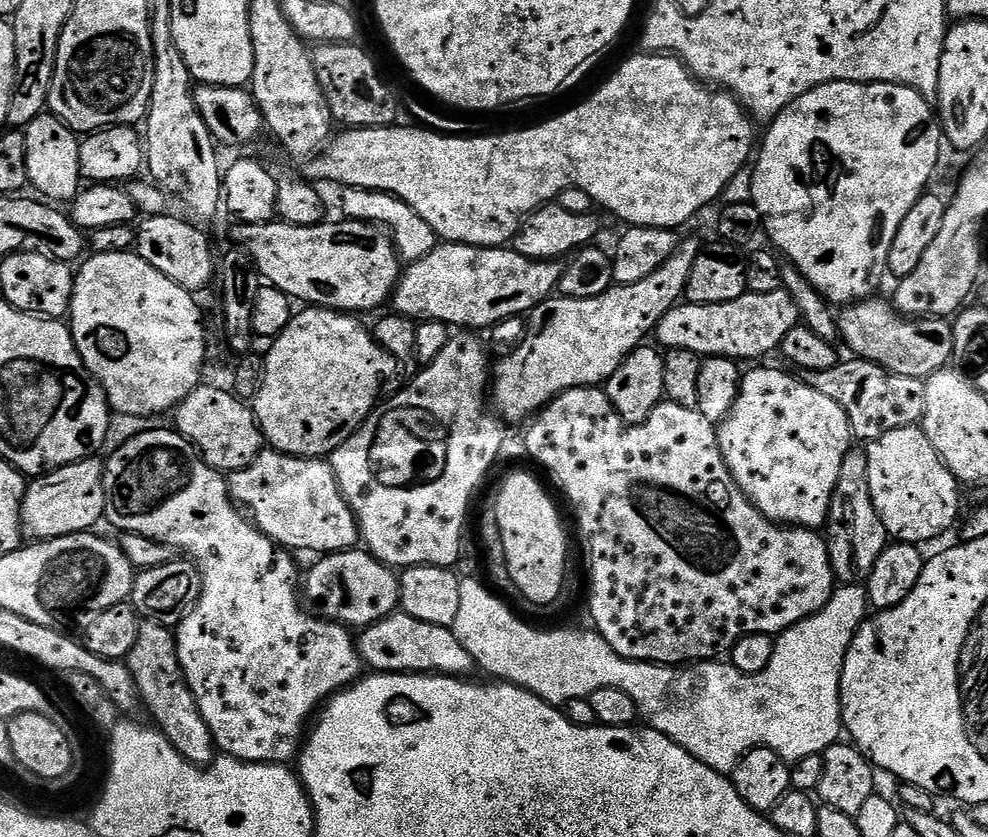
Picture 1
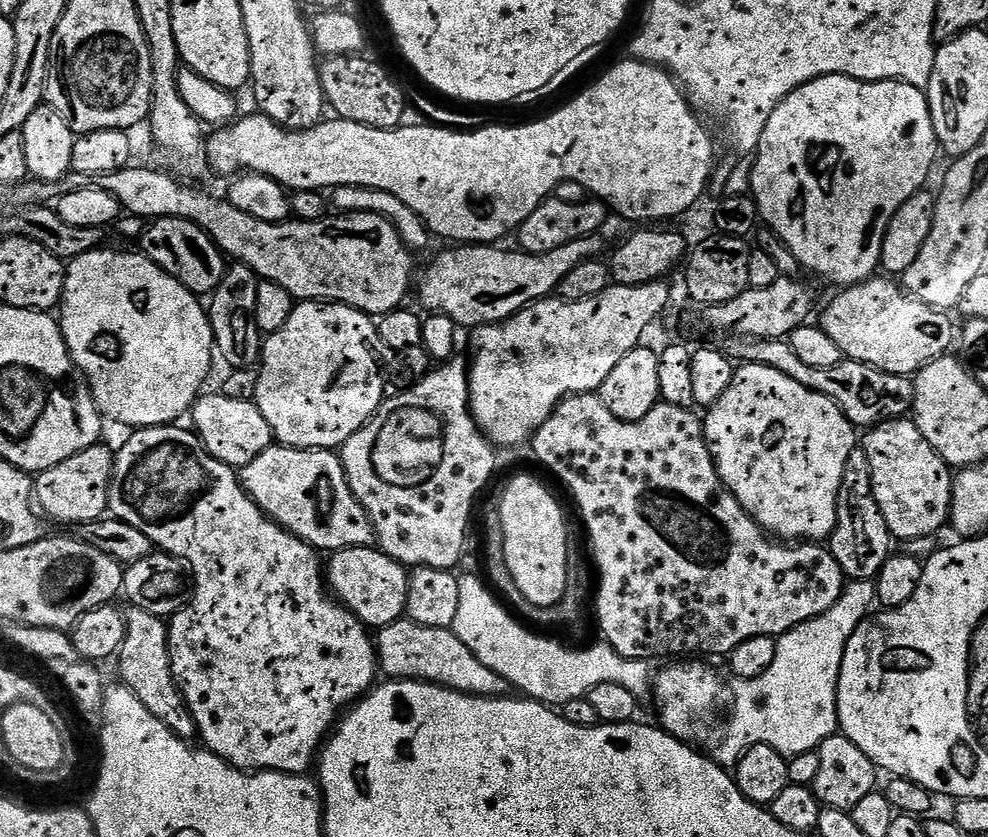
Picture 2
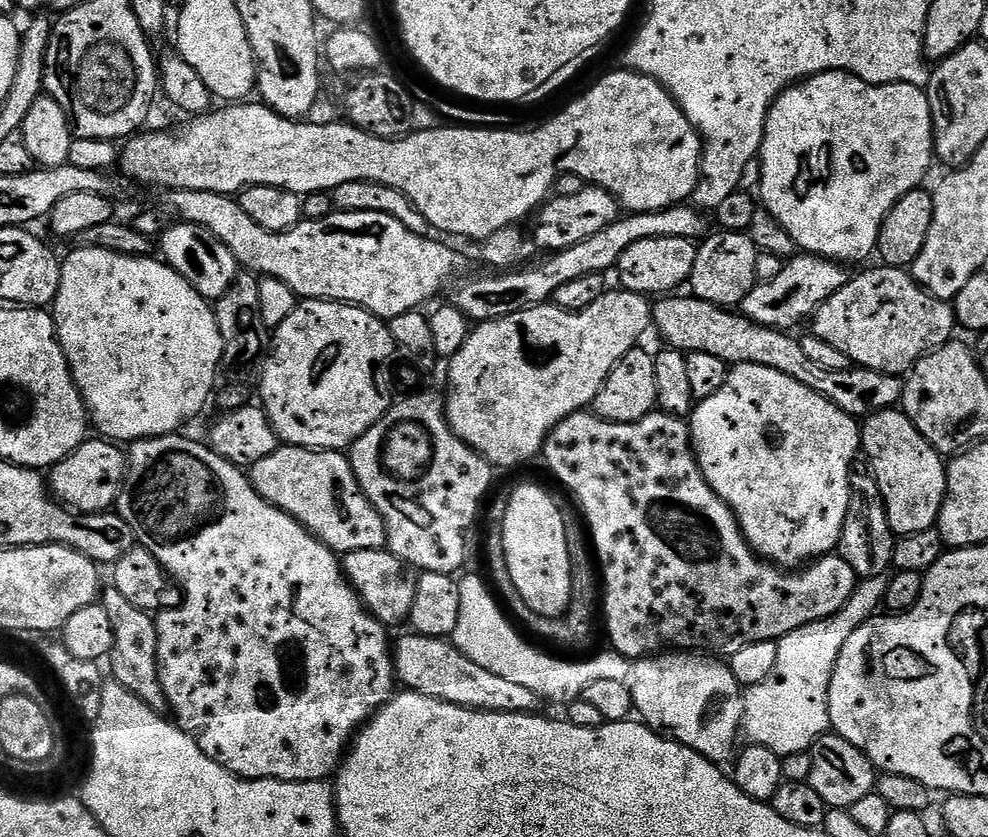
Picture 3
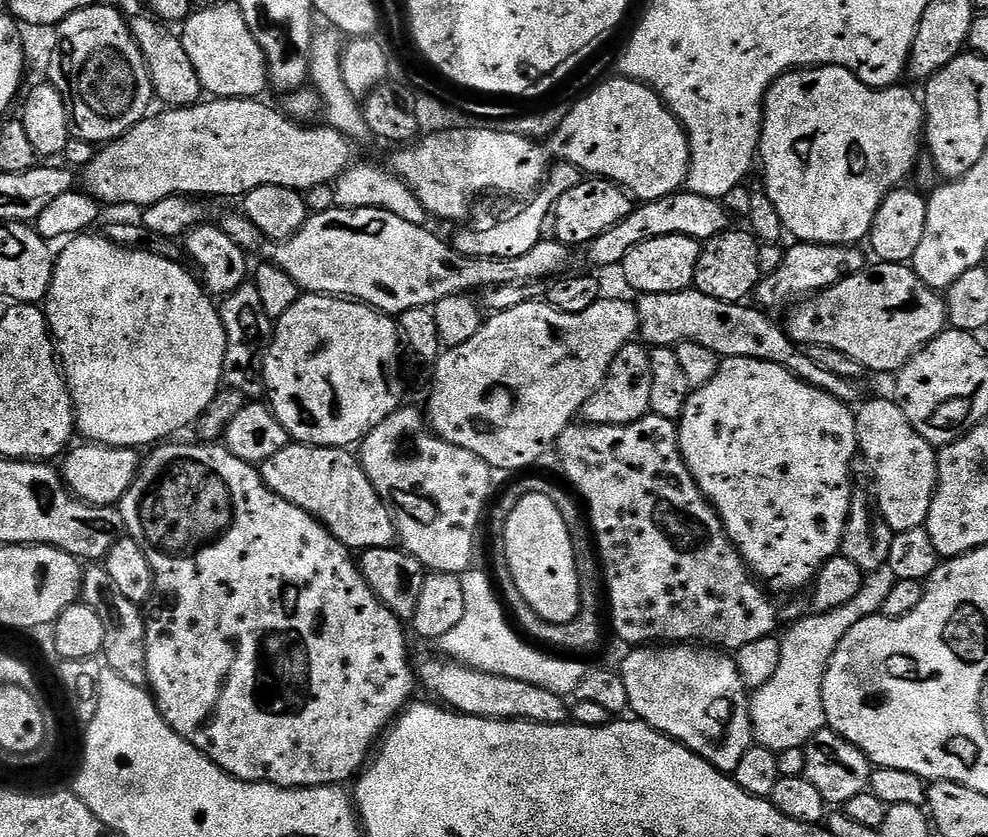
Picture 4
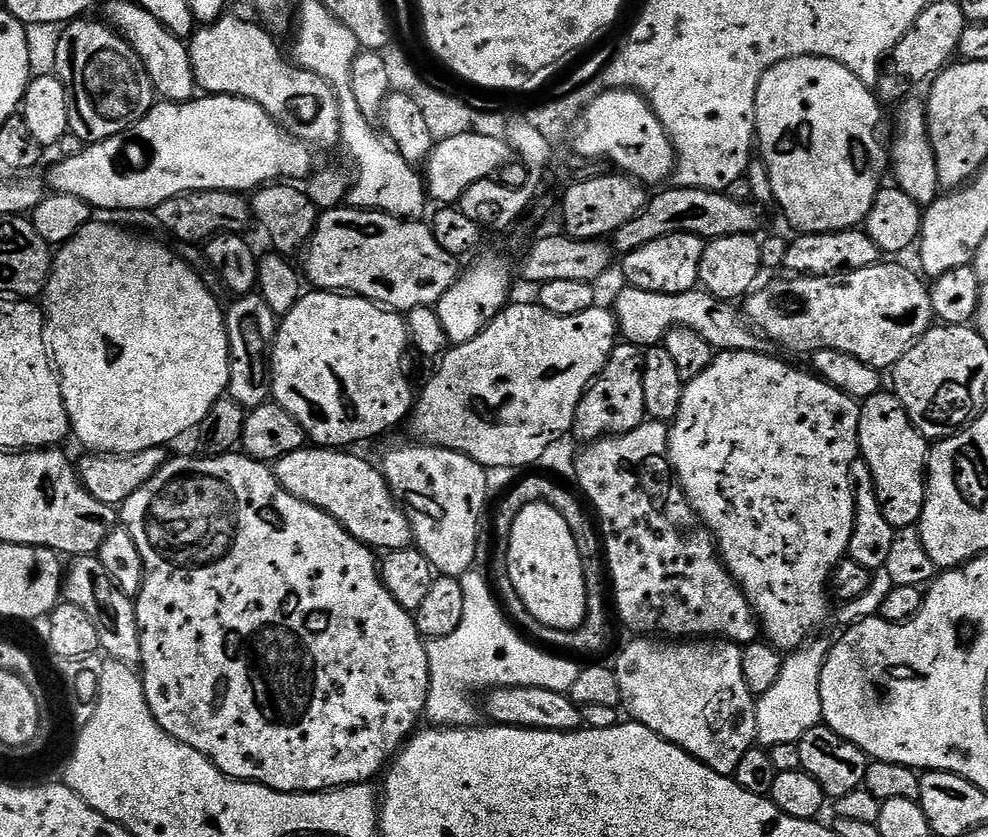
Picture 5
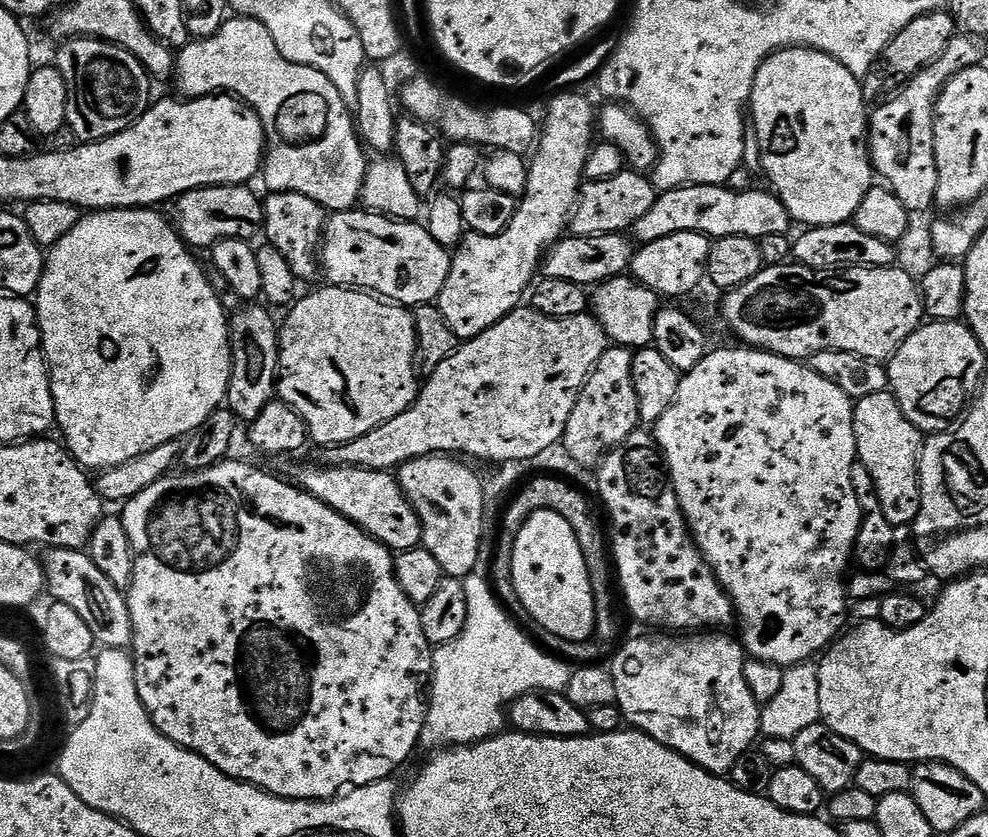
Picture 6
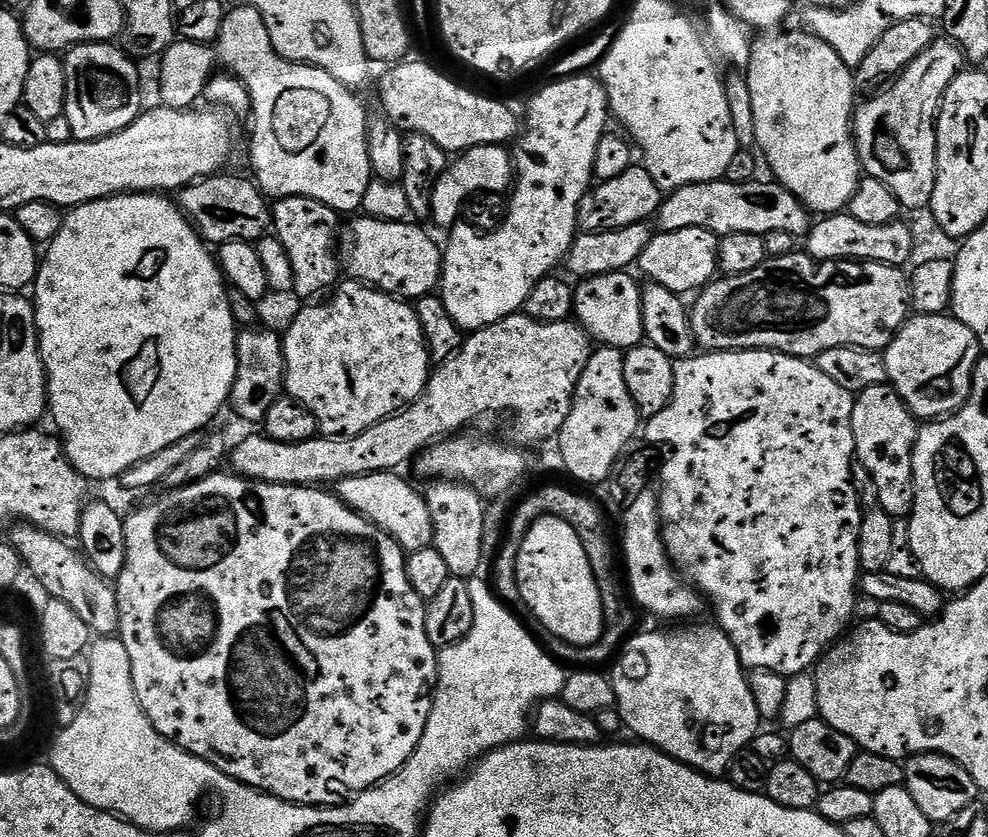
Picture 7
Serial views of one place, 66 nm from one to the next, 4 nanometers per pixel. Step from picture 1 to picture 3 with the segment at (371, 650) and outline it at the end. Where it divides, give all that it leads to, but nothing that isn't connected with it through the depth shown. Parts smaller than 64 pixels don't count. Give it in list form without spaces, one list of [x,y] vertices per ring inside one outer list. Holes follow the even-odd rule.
[[[409,631],[394,644],[394,663],[396,666],[396,679],[409,692],[426,694],[430,698],[438,698],[442,702],[450,702],[454,706],[473,708],[475,712],[531,712],[535,713],[539,704],[542,704],[541,697],[530,690],[530,686],[521,686],[502,674],[494,674],[494,670],[486,670],[478,666],[478,662],[470,662],[462,650],[453,644],[451,639],[442,636],[423,636],[420,632]]]

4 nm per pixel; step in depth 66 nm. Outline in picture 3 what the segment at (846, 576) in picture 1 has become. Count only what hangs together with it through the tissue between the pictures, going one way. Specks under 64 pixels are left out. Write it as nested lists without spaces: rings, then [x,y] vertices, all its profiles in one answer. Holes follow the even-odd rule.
[[[857,475],[852,482],[852,493],[850,494],[850,506],[846,510],[846,522],[842,526],[840,543],[838,545],[838,554],[846,562],[850,562],[850,570],[856,572],[857,577],[869,580],[875,576],[883,576],[893,567],[892,555],[894,554],[897,537],[892,535],[890,522],[886,518],[884,509],[884,500],[880,497],[880,491],[876,481],[867,475]]]

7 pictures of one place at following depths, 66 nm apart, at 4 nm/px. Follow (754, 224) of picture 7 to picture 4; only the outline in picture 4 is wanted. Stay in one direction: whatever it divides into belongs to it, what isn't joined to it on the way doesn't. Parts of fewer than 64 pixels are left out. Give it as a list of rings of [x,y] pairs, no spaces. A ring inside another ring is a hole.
[[[681,190],[672,196],[649,200],[633,207],[632,213],[618,226],[610,226],[606,234],[598,234],[586,246],[588,260],[596,268],[612,268],[623,265],[626,254],[634,250],[642,242],[650,238],[662,238],[663,236],[685,236],[701,242],[714,238],[718,234],[729,231],[730,213],[724,208],[723,203],[710,198],[702,198],[702,194],[694,194],[687,190]]]

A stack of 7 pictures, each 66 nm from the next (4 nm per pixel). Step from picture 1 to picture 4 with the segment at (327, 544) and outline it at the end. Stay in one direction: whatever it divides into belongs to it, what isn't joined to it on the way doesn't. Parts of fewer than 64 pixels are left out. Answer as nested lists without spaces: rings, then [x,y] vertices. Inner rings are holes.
[[[289,442],[286,447],[259,465],[260,477],[274,494],[306,510],[347,548],[390,548],[397,543],[392,511],[384,505],[364,473],[359,459],[343,448],[316,448],[313,444]]]

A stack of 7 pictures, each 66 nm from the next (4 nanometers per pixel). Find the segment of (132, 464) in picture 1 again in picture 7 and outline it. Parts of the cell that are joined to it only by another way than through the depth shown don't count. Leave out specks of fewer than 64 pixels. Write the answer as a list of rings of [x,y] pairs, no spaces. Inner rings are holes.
[[[219,470],[184,488],[173,488],[163,494],[165,496],[160,496],[157,500],[142,505],[132,517],[130,515],[127,517],[126,566],[122,566],[122,574],[114,582],[118,598],[118,614],[120,615],[118,638],[126,646],[126,654],[130,654],[130,670],[138,702],[144,713],[150,718],[152,725],[158,730],[158,734],[162,734],[171,744],[177,744],[182,750],[210,762],[222,774],[243,784],[248,784],[252,788],[257,788],[259,792],[267,792],[269,796],[285,800],[288,804],[335,806],[351,801],[354,794],[373,788],[375,784],[381,784],[382,781],[393,776],[408,761],[410,754],[414,754],[418,742],[422,742],[422,734],[426,730],[426,722],[430,718],[432,698],[438,679],[438,650],[432,645],[430,638],[426,638],[426,601],[420,597],[418,590],[414,590],[414,586],[410,586],[410,578],[406,574],[408,562],[404,549],[400,548],[398,542],[394,542],[394,538],[390,538],[390,534],[386,534],[383,528],[379,528],[377,524],[370,522],[350,506],[343,504],[339,496],[320,486],[261,484],[258,480],[246,480],[243,476]]]

